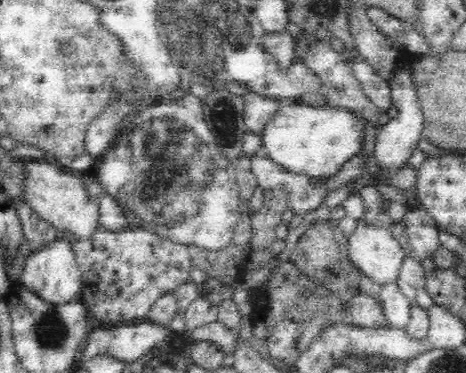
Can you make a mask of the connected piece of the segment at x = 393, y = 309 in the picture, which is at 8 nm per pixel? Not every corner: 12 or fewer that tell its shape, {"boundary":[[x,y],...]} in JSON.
{"boundary":[[396,282],[375,283],[388,325],[401,329],[411,306]]}

